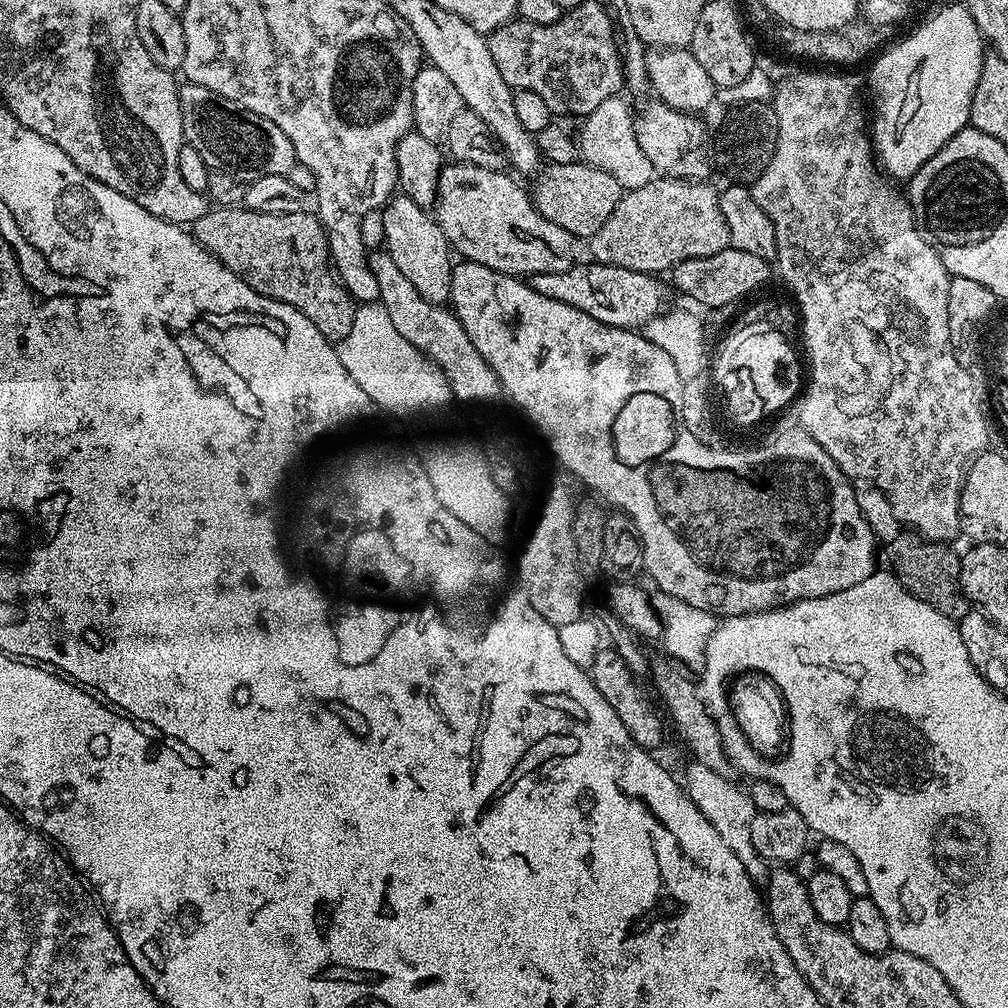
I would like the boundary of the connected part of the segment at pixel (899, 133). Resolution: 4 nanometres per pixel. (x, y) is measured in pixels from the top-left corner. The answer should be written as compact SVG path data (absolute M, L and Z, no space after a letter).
M960 2L934 13L921 28L899 40L871 61L876 117L871 117L870 135L879 167L893 181L907 182L958 130L969 127L986 41Z

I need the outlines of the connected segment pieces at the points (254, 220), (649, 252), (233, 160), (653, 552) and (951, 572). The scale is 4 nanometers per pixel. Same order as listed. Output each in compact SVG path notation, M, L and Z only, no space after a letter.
M212 206L190 225L190 231L203 248L258 290L258 294L299 308L327 340L338 342L350 334L358 304L332 270L328 239L315 211L262 214L243 206Z
M660 176L646 186L629 188L602 230L590 237L591 259L598 264L622 266L626 270L668 274L690 258L704 258L729 247L726 218L722 218L720 192L708 182L676 180Z
M184 82L179 89L185 141L198 150L208 169L229 172L239 178L266 174L286 176L298 163L290 138L286 138L270 118L262 118L262 114L254 114L254 110L230 102L230 98L222 98L222 94L214 94L214 90L206 90L206 86Z
M464 260L457 263L452 269L452 298L450 307L456 316L462 322L462 326L466 330L466 334L470 334L470 342L474 342L474 346L478 350L478 354L482 354L482 358L486 358L486 362L494 370L496 377L500 379L500 387L508 396L528 415L528 420L548 439L548 444L552 447L554 455L560 459L560 464L568 472L573 472L592 493L595 494L605 505L621 512L627 512L628 517L636 523L636 528L640 532L640 539L644 542L644 566L647 575L652 575L652 580L656 583L655 587L659 591L665 592L668 595L681 599L682 602L689 603L690 606L698 607L699 610L711 612L716 618L727 618L729 616L745 616L751 612L769 612L771 608L779 608L786 604L793 604L799 600L809 600L810 598L822 598L826 594L834 594L842 590L850 590L850 586L858 586L866 578L870 578L874 571L872 563L876 560L876 547L878 541L872 535L870 526L866 522L866 518L862 518L862 510L858 510L858 502L856 501L856 488L853 481L844 475L844 472L834 462L834 458L830 458L830 454L826 454L826 450L822 450L822 446L818 446L818 442L814 442L814 438L810 438L810 434L806 434L806 430L799 426L793 428L784 428L781 432L773 434L769 440L761 442L757 448L720 448L721 446L713 446L704 444L698 438L694 438L694 434L690 434L690 430L686 430L686 422L682 422L682 386L684 380L678 374L674 362L670 359L670 354L666 354L666 350L662 350L658 346L654 346L654 342L650 342L639 331L630 328L615 328L614 326L606 326L602 322L598 322L594 318L590 318L590 314L582 314L582 310L574 310L574 306L566 306L566 302L558 302L554 298L544 298L542 294L538 294L533 290L531 283L525 282L523 279L515 276L507 276L501 272L490 270L490 266L482 266L473 260Z
M904 530L898 538L891 540L887 548L887 567L893 576L899 578L900 585L914 594L914 598L953 618L965 616L970 611L969 601L962 598L960 591L960 556L952 553L947 543L925 540L915 531Z

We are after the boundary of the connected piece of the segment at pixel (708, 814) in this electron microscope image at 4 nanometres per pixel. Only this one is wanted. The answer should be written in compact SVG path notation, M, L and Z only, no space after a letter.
M691 761L689 765L685 776L682 776L685 792L698 806L698 810L702 811L703 817L721 835L722 842L725 842L726 846L737 855L738 860L742 863L742 868L746 870L746 874L750 875L757 887L767 887L771 876L769 865L767 861L760 859L754 849L754 842L751 841L751 823L757 814L752 797L732 783L734 781L715 774L714 770L710 770L709 767L704 767L696 761Z

